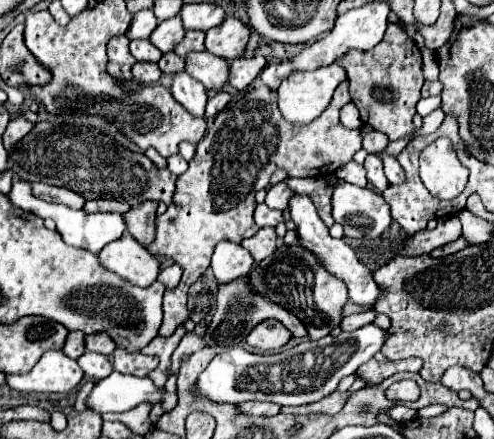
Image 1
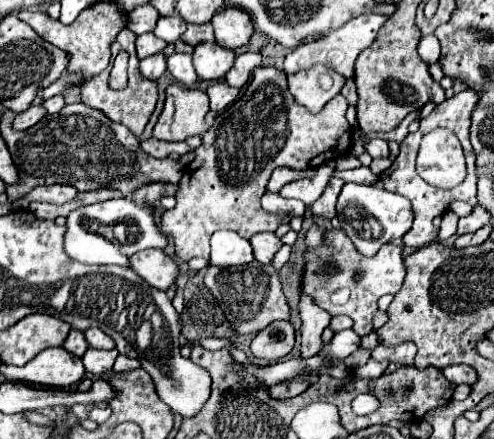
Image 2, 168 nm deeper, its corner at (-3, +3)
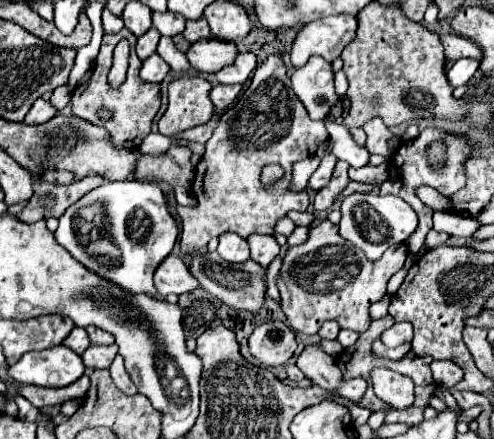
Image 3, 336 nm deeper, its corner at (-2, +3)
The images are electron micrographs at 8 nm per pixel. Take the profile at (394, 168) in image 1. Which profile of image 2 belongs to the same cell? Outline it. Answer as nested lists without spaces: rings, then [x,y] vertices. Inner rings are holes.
[[[371,140],[371,142],[367,142],[367,146],[365,146],[365,150],[373,156],[373,158],[385,158],[385,156],[389,156],[389,150],[387,150],[387,142],[385,140]]]

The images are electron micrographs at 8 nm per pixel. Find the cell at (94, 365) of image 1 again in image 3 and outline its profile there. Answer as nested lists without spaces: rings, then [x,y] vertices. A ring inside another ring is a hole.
[[[112,344],[112,346],[90,346],[82,354],[82,360],[84,360],[86,368],[108,368],[112,364],[116,352],[118,352],[116,344]]]

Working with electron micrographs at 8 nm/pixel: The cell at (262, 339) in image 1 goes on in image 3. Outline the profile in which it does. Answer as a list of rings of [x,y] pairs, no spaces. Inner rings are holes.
[[[264,322],[250,334],[248,348],[262,366],[280,366],[292,358],[296,350],[296,338],[292,328],[284,322]]]

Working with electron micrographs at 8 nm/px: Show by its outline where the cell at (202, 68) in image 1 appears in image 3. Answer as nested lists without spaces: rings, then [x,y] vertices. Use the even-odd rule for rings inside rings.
[[[216,38],[198,40],[186,52],[188,62],[198,72],[218,72],[226,66],[232,66],[238,56],[234,42],[218,42]]]

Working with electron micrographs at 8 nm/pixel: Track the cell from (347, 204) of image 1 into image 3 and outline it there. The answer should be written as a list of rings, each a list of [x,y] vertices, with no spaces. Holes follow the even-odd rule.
[[[352,192],[342,198],[342,220],[340,220],[340,236],[350,244],[360,248],[368,260],[378,260],[384,250],[392,244],[402,244],[418,226],[418,218],[408,202],[398,196],[380,196],[380,194],[364,194]]]

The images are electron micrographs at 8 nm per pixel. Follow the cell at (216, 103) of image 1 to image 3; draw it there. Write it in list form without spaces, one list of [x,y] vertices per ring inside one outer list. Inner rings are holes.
[[[214,84],[210,90],[210,98],[212,104],[216,108],[216,112],[222,112],[226,108],[230,108],[234,104],[234,100],[238,98],[242,86],[240,84],[232,84],[232,86],[224,86],[224,84]]]

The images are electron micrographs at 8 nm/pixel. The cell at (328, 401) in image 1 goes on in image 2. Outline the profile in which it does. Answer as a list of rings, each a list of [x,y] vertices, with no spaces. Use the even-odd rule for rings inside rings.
[[[369,358],[369,362],[367,364],[363,364],[363,366],[359,366],[357,370],[355,370],[355,374],[359,376],[359,378],[377,378],[377,376],[381,376],[385,370],[387,370],[387,366],[389,366],[389,362],[383,362],[383,360],[373,360],[373,358]]]

